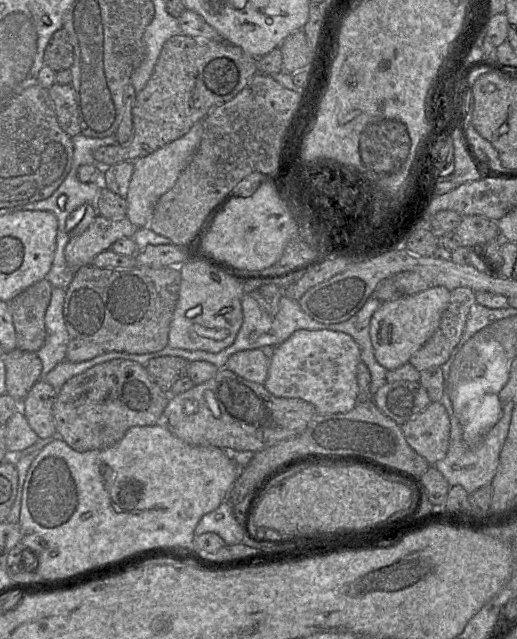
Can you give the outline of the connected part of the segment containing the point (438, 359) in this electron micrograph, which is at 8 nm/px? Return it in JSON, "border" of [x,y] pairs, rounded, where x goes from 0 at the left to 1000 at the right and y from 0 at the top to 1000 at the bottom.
{"border":[[[886,449],[872,454],[847,513],[789,568],[810,582],[834,574],[853,574],[888,537],[905,490],[919,474],[919,457],[909,451]]]}

